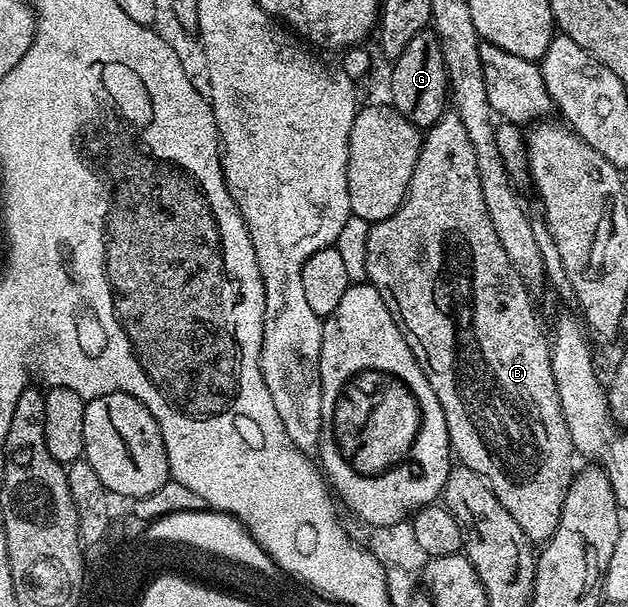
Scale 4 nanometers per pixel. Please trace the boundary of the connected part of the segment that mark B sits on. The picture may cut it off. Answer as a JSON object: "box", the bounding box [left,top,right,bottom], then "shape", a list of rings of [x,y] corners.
{"box":[365,110,573,541],"shape":[[[454,110],[444,112],[443,117],[434,126],[422,133],[417,166],[413,166],[413,178],[409,178],[407,196],[403,199],[402,206],[389,218],[374,221],[370,225],[365,266],[366,279],[381,294],[389,314],[393,314],[393,322],[397,322],[397,330],[401,330],[429,386],[433,386],[433,394],[437,394],[437,402],[441,402],[454,459],[462,467],[473,470],[480,478],[486,480],[493,494],[497,494],[497,498],[505,506],[505,510],[509,510],[509,514],[517,518],[517,526],[521,526],[528,540],[547,541],[553,530],[557,530],[557,522],[561,518],[561,506],[565,502],[567,487],[571,484],[573,475],[573,467],[571,468],[573,449],[551,369],[549,332],[548,329],[543,329],[539,312],[531,301],[534,300],[532,293],[523,285],[523,280],[517,274],[513,262],[509,262],[509,254],[505,254],[505,246],[501,246],[501,238],[497,238],[497,230],[493,228],[493,218],[489,216],[489,209],[485,206],[485,194],[481,192],[477,154],[473,154],[473,142],[469,142],[469,134],[465,131],[465,125],[461,122],[458,112]]]}

